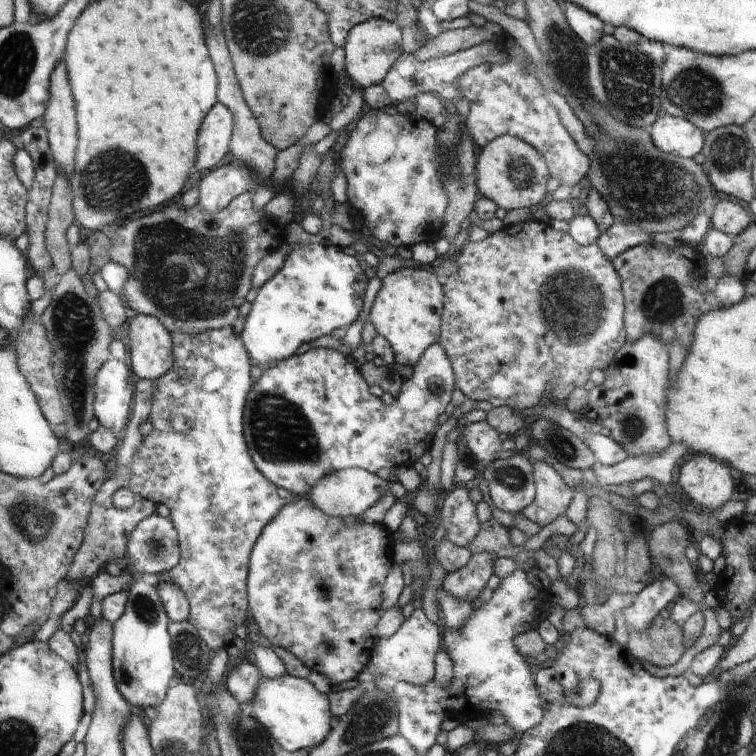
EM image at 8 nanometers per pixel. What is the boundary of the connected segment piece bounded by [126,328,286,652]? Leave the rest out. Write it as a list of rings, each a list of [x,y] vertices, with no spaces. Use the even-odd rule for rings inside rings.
[[[218,328],[218,330],[208,330],[208,332],[200,332],[200,334],[188,334],[188,332],[172,332],[176,334],[176,368],[172,368],[172,372],[168,372],[168,376],[160,376],[160,379],[154,380],[153,402],[151,413],[149,415],[150,424],[152,424],[152,432],[144,437],[142,446],[138,448],[134,460],[130,462],[130,474],[128,474],[128,482],[126,488],[130,489],[133,494],[140,494],[146,500],[152,500],[155,505],[165,504],[170,509],[170,520],[178,533],[178,544],[180,545],[179,563],[170,570],[166,571],[168,580],[174,580],[176,586],[180,586],[186,594],[189,602],[189,616],[187,618],[198,630],[202,640],[208,645],[208,648],[214,652],[220,650],[228,644],[232,644],[234,640],[234,630],[244,624],[244,620],[248,618],[248,596],[247,596],[247,576],[248,558],[250,558],[250,550],[254,548],[258,536],[262,534],[262,530],[268,526],[270,520],[274,520],[280,514],[280,508],[284,508],[286,502],[282,502],[282,498],[276,494],[276,487],[272,481],[266,480],[260,470],[254,466],[254,461],[248,454],[246,448],[246,437],[242,436],[242,410],[246,404],[246,396],[252,388],[252,379],[250,379],[250,360],[246,346],[243,344],[243,338],[234,330],[234,328]]]

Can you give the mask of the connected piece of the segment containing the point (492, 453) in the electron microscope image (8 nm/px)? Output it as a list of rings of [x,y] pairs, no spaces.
[[[486,420],[475,424],[468,424],[461,436],[464,436],[466,446],[468,446],[468,450],[470,450],[469,458],[472,462],[468,462],[468,464],[474,466],[474,468],[478,470],[494,462],[494,460],[496,460],[496,453],[502,451],[501,449],[503,442],[501,440],[501,435],[496,432],[496,430],[492,428]]]

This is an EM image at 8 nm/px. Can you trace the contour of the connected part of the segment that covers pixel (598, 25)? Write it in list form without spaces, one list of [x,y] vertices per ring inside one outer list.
[[[563,2],[562,7],[565,19],[576,37],[585,42],[587,46],[592,46],[600,40],[603,35],[602,28],[604,27],[604,23],[600,18],[596,18],[594,14],[590,14],[584,8],[574,6],[572,2]]]

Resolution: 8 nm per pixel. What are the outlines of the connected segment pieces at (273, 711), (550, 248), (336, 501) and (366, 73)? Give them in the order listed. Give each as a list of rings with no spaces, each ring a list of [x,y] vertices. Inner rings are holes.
[[[284,674],[276,679],[261,679],[254,701],[244,709],[250,712],[265,728],[275,742],[287,752],[312,750],[322,745],[332,732],[332,704],[328,693],[321,694],[307,679]]]
[[[531,220],[524,224],[505,226],[495,234],[489,234],[482,242],[470,241],[451,257],[458,267],[458,272],[445,280],[446,299],[438,344],[444,350],[447,360],[454,366],[456,387],[470,400],[484,400],[494,407],[506,406],[526,413],[531,411],[534,405],[564,402],[576,388],[584,387],[594,372],[598,372],[600,376],[605,374],[616,352],[627,342],[623,328],[625,301],[621,281],[614,266],[604,257],[596,243],[586,247],[579,246],[568,233],[556,231],[550,225]]]
[[[347,467],[328,472],[327,476],[316,482],[307,498],[315,508],[330,517],[360,518],[366,510],[381,500],[381,497],[388,489],[397,500],[405,500],[409,497],[407,490],[399,481],[384,481],[376,473],[368,473],[360,468]]]
[[[381,18],[368,19],[351,29],[347,36],[347,44],[344,44],[343,48],[346,81],[362,90],[369,86],[380,85],[387,78],[392,65],[402,56],[402,28],[398,28],[395,21],[390,22]]]

